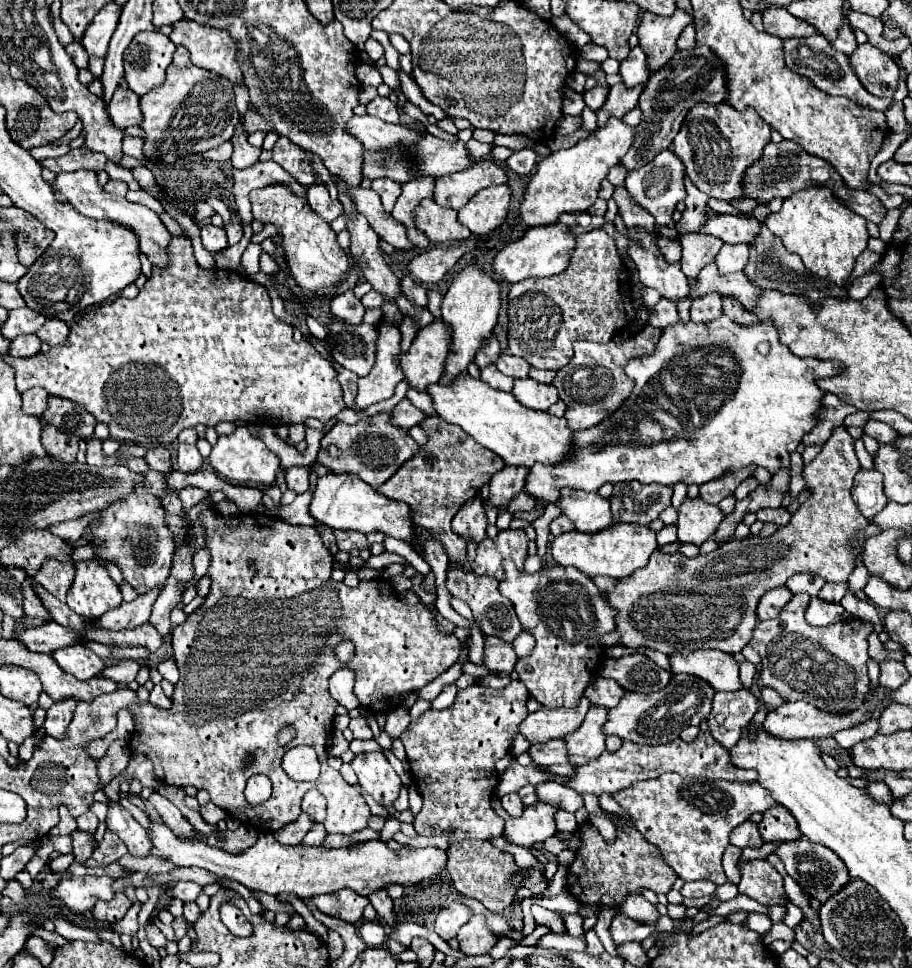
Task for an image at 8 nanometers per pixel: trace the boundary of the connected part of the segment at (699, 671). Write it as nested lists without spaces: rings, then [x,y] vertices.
[[[680,651],[670,657],[674,673],[688,673],[704,679],[716,691],[740,691],[740,665],[732,655],[720,651]]]

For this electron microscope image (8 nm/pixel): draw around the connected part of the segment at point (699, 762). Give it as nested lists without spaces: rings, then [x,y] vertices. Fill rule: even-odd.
[[[700,731],[696,741],[692,743],[684,743],[682,739],[674,739],[672,743],[666,745],[658,745],[658,747],[636,747],[634,743],[622,743],[620,751],[616,753],[608,753],[604,751],[600,755],[600,759],[590,761],[586,767],[576,767],[576,775],[574,777],[566,777],[568,779],[568,787],[572,787],[578,793],[592,793],[592,795],[600,795],[600,793],[614,793],[620,791],[622,787],[630,787],[636,781],[646,781],[646,779],[654,779],[660,777],[662,773],[678,773],[682,777],[718,777],[718,779],[726,779],[726,781],[746,781],[752,783],[758,779],[756,771],[746,771],[746,769],[738,769],[738,767],[730,767],[730,757],[728,757],[728,749],[722,747],[710,731]]]

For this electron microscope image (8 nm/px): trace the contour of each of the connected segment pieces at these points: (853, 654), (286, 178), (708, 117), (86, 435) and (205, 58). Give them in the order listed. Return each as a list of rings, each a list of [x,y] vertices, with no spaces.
[[[798,593],[776,619],[760,621],[756,625],[750,647],[762,657],[760,679],[764,687],[776,689],[790,703],[802,699],[830,713],[854,711],[870,697],[870,681],[866,673],[866,661],[870,655],[866,639],[872,633],[872,623],[850,619],[816,629],[804,619],[808,603],[810,595]]]
[[[256,161],[254,165],[246,167],[246,169],[234,169],[232,167],[232,179],[234,179],[234,203],[236,203],[236,211],[242,219],[242,223],[252,221],[250,219],[250,199],[248,193],[252,189],[262,189],[274,183],[288,183],[288,187],[292,191],[298,191],[298,195],[306,195],[306,187],[302,187],[294,177],[290,177],[286,171],[282,171],[282,167],[274,161]]]
[[[700,103],[690,109],[672,147],[678,159],[684,163],[686,175],[690,175],[692,183],[702,193],[732,203],[744,197],[744,173],[754,161],[762,157],[764,147],[770,143],[770,133],[770,125],[762,121],[754,109],[746,109],[744,113],[740,113],[734,111],[734,107],[730,107],[728,103],[720,103],[718,107]]]
[[[50,397],[50,407],[44,411],[42,419],[58,427],[60,431],[66,431],[68,435],[76,435],[80,439],[90,439],[98,423],[92,417],[92,413],[88,413],[82,405],[62,397]]]
[[[180,19],[174,23],[170,39],[176,45],[184,45],[190,53],[190,61],[202,69],[210,69],[222,77],[228,77],[234,85],[244,83],[238,61],[234,61],[234,39],[220,29],[202,27],[194,21]]]

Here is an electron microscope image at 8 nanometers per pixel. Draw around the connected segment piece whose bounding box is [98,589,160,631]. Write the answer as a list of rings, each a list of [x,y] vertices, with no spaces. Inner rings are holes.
[[[150,589],[144,595],[138,595],[138,599],[130,603],[120,603],[114,611],[108,611],[98,619],[98,627],[110,629],[110,631],[122,631],[122,629],[134,629],[148,621],[154,601],[158,599],[160,589]]]

